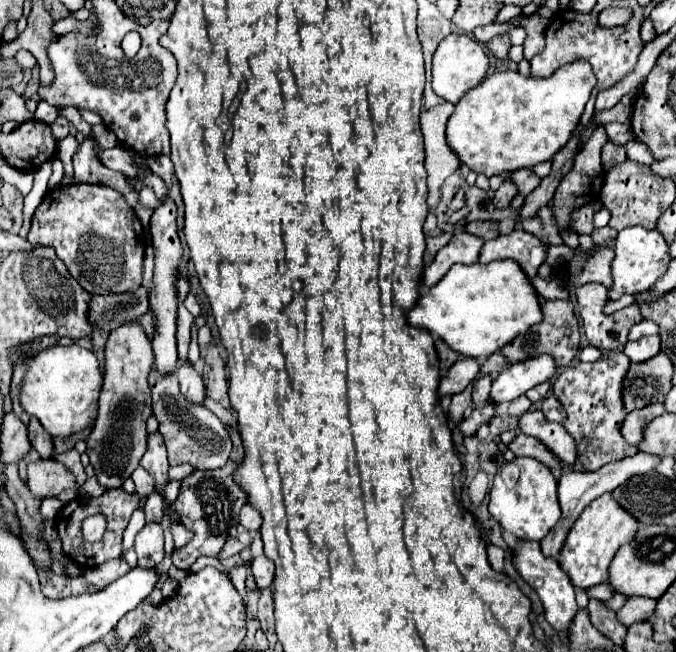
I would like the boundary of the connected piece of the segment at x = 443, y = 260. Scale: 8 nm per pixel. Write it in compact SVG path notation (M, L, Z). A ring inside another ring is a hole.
M465 230L455 234L451 238L451 242L445 248L441 248L441 252L433 260L433 264L425 266L423 286L435 286L449 272L449 268L455 266L457 262L461 262L461 264L479 262L479 252L481 252L483 244L485 244L485 240L481 240L479 236L469 234Z

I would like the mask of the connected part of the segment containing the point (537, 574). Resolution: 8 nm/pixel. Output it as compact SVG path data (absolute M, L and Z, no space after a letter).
M519 542L517 550L515 550L515 558L517 558L519 574L525 578L525 582L529 586L535 588L535 592L539 594L539 598L543 602L547 622L559 632L569 632L573 626L573 618L579 612L579 608L577 608L575 592L573 592L573 584L571 584L569 576L561 570L559 562L555 558L543 556L539 542Z

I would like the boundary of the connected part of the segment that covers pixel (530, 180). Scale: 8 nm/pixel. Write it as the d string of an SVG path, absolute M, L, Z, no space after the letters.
M523 168L523 170L517 170L517 172L511 172L511 174L507 174L507 180L511 180L515 186L517 186L517 190L519 190L519 194L521 196L527 196L531 190L535 190L537 186L539 186L539 178L533 174L533 170L531 168Z

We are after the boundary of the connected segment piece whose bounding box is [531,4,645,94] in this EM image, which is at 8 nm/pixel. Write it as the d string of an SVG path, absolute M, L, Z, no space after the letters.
M637 4L635 16L629 20L629 24L617 26L617 28L601 28L597 24L597 18L593 12L591 14L583 14L583 12L575 12L575 10L559 12L545 32L547 44L545 44L543 52L539 52L537 56L531 58L531 74L533 76L549 76L561 64L567 64L571 58L583 56L585 60L589 60L589 64L593 66L593 72L597 76L597 86L595 86L593 94L615 86L629 72L633 72L637 58L639 58L641 50L645 48L645 42L641 40L641 34L639 34L643 12L645 12L645 8L641 4Z

